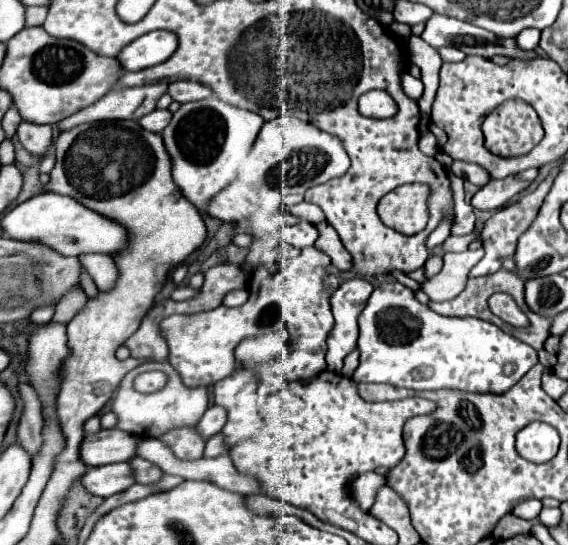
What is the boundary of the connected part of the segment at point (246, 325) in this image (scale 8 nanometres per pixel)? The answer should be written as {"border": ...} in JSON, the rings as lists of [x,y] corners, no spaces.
{"border":[[[310,246],[300,252],[300,256],[286,262],[276,274],[262,280],[262,276],[254,276],[248,286],[250,298],[246,304],[238,308],[218,306],[210,312],[190,314],[190,316],[168,316],[160,328],[166,334],[170,348],[170,364],[180,372],[186,386],[210,386],[218,380],[226,378],[234,370],[234,348],[246,336],[262,336],[272,330],[284,330],[284,324],[292,326],[292,334],[300,340],[300,352],[296,356],[296,364],[288,358],[264,362],[258,366],[258,392],[268,396],[284,388],[292,380],[312,378],[324,370],[326,360],[326,336],[334,326],[334,318],[330,312],[330,300],[324,294],[324,276],[330,258],[318,248]]]}

